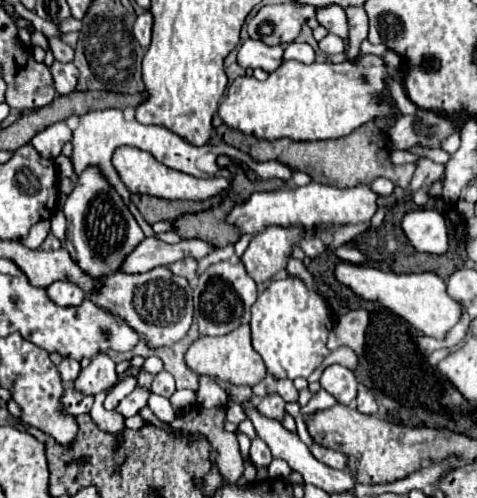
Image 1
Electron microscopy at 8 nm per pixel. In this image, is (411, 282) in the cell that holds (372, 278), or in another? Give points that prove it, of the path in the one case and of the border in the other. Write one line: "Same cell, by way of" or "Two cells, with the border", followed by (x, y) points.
Same cell, by way of (392, 282)

